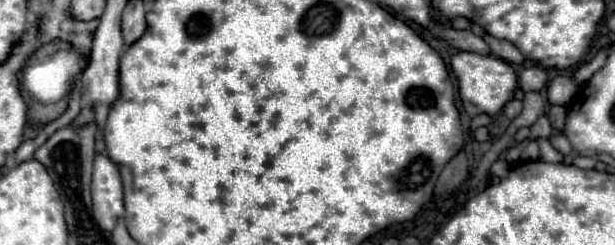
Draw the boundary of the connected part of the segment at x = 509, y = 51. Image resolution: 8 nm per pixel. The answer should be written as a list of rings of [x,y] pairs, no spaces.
[[[484,36],[484,40],[488,42],[492,54],[504,62],[510,62],[510,64],[524,64],[524,56],[520,54],[520,50],[510,44],[510,42],[504,42],[504,40],[498,40],[498,38],[492,38],[492,36]]]

